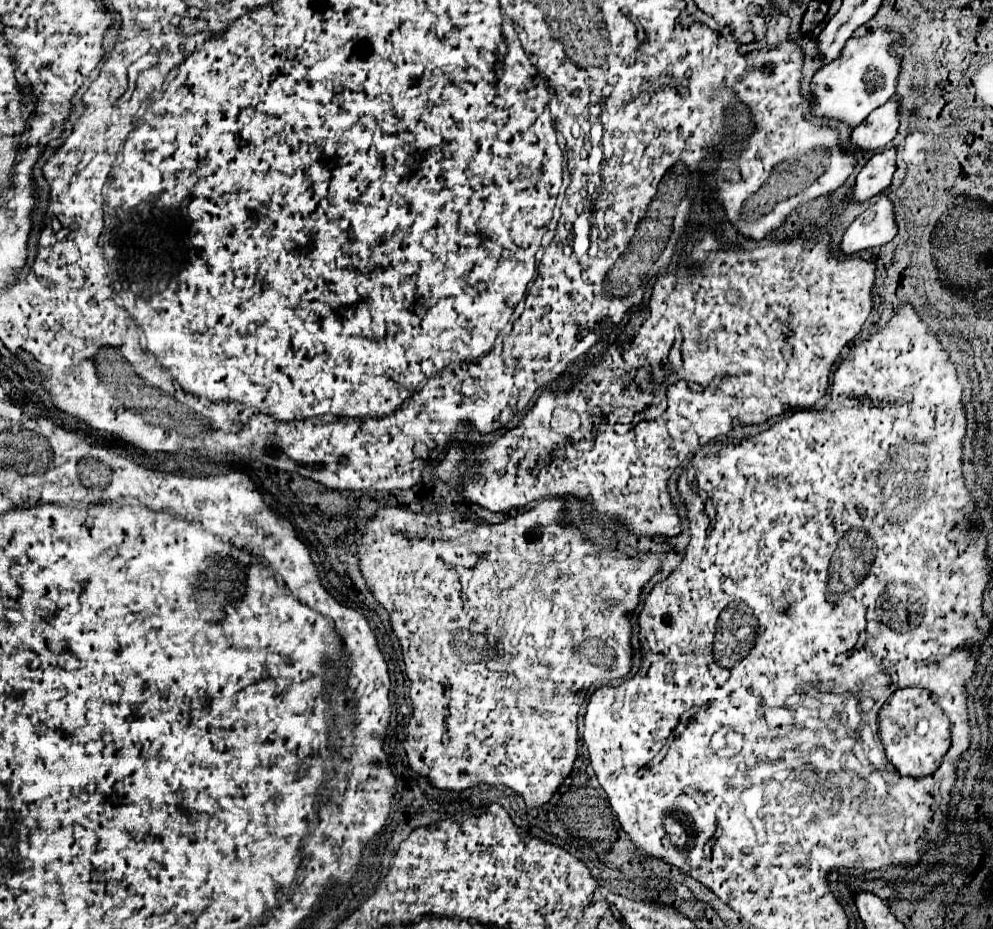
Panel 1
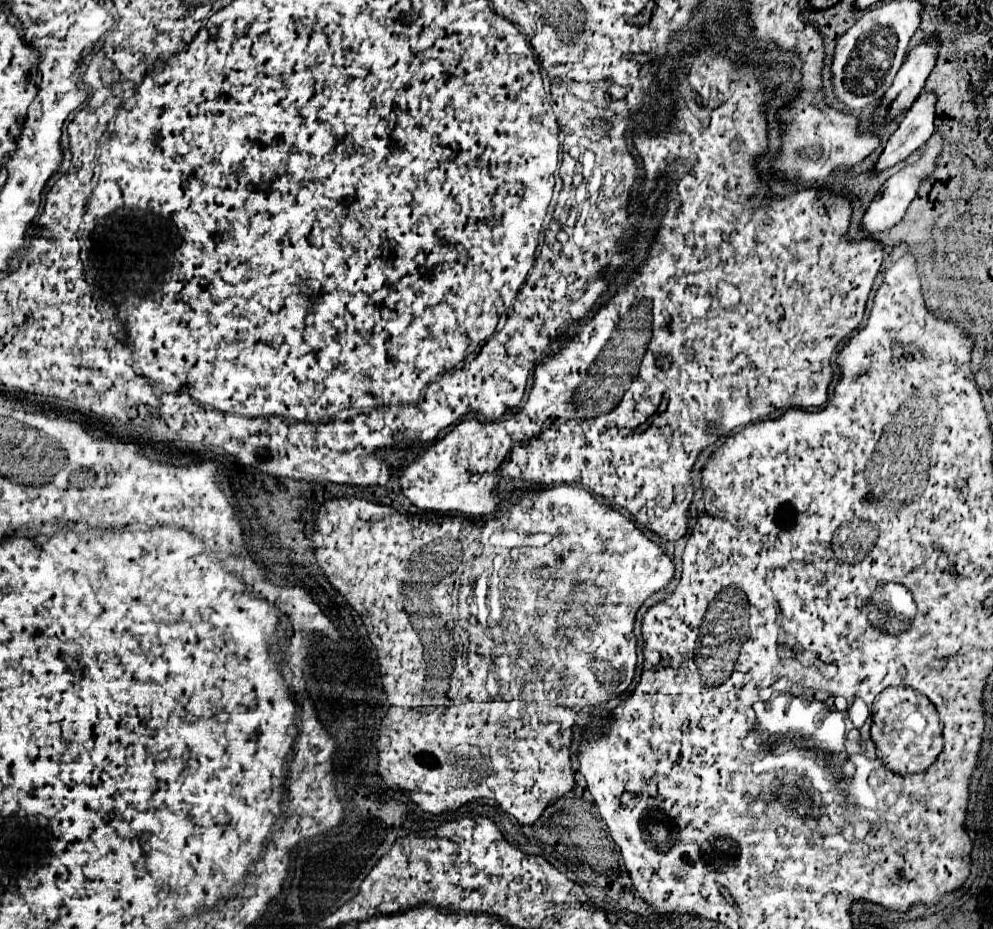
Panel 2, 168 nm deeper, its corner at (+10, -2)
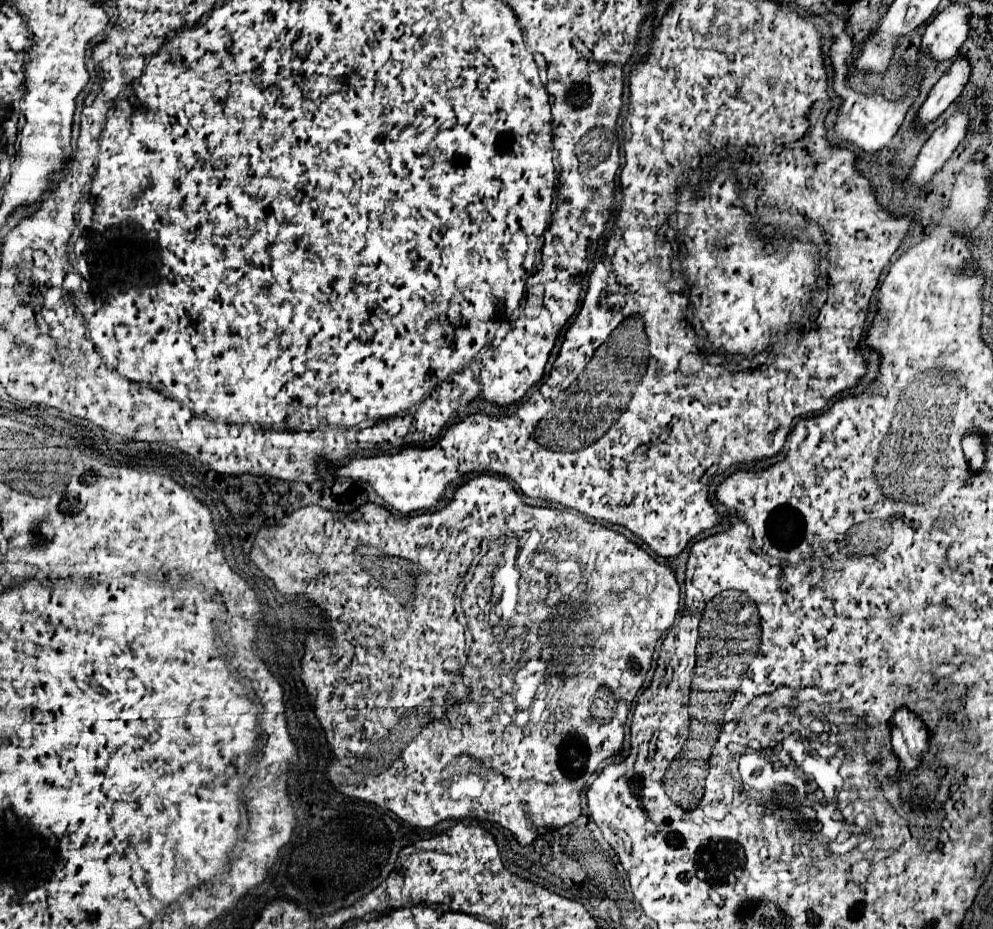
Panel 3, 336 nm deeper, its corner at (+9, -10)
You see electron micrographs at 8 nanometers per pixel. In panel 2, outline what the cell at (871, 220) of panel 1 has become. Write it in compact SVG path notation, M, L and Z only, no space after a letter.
M932 134L932 138L924 144L924 148L922 148L922 150L924 150L924 156L922 156L916 164L912 164L912 166L908 166L908 168L902 168L900 172L896 172L894 176L890 176L890 178L882 184L882 188L880 188L880 190L878 190L878 194L876 194L876 198L870 202L870 206L868 206L866 214L862 216L860 230L868 232L868 234L888 232L890 228L894 228L894 226L902 220L902 216L904 216L904 212L906 212L908 204L910 204L910 202L912 202L912 198L916 196L916 190L918 190L920 182L922 182L924 178L928 178L928 176L930 176L930 172L934 170L936 156L938 156L938 152L942 150L942 136L940 136L940 134Z

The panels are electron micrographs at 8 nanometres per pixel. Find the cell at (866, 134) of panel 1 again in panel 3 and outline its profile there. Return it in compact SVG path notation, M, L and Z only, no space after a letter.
M947 4L933 20L931 24L927 24L925 28L925 36L921 42L921 52L927 52L929 56L933 56L939 62L945 60L953 60L957 56L957 52L961 50L963 42L967 40L967 32L969 32L969 18L971 18L971 8L965 4Z

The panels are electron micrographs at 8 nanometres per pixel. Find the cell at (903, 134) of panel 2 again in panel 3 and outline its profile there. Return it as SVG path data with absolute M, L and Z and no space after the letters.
M959 54L957 58L953 58L951 68L931 88L925 104L917 114L917 126L923 128L925 124L933 122L939 114L943 114L963 92L965 84L969 82L969 76L971 76L971 64L963 54Z

